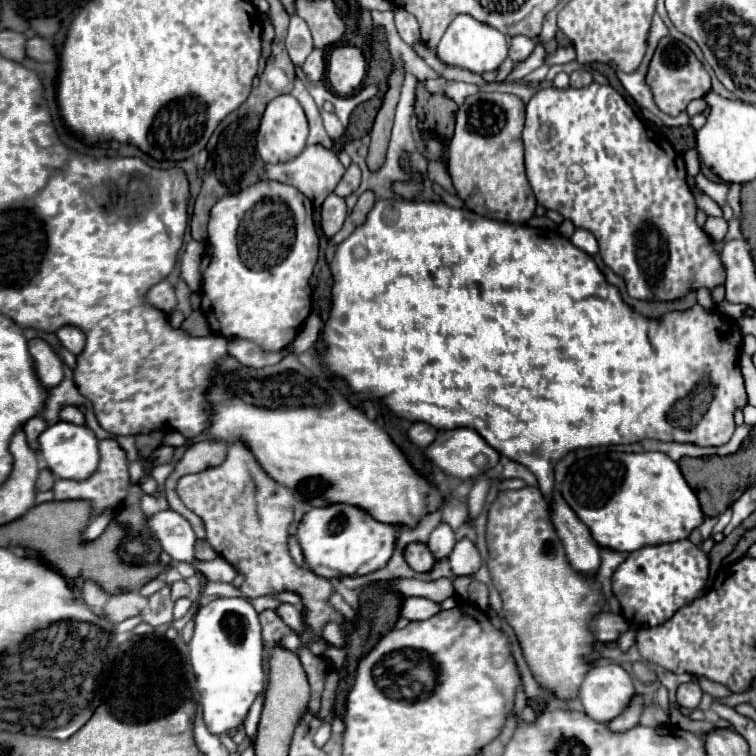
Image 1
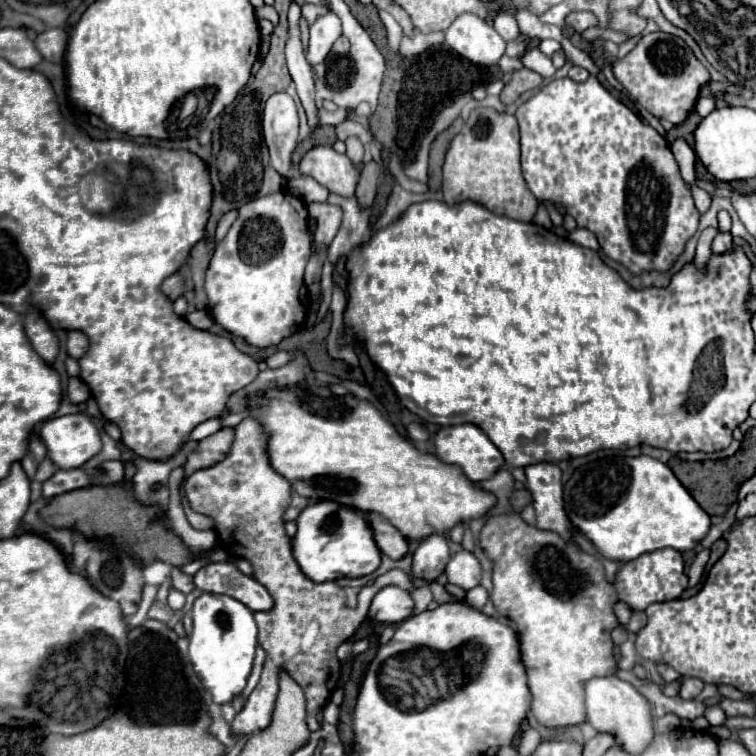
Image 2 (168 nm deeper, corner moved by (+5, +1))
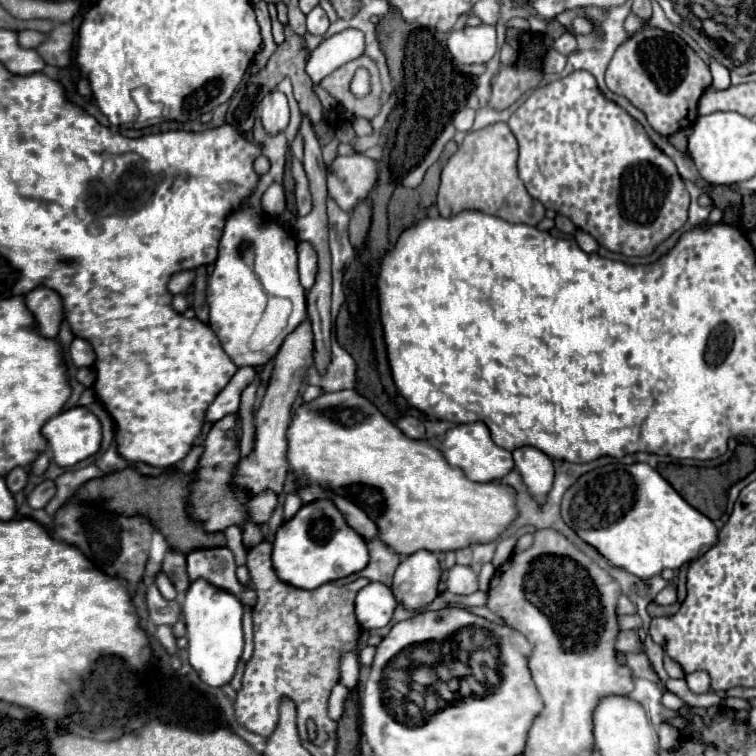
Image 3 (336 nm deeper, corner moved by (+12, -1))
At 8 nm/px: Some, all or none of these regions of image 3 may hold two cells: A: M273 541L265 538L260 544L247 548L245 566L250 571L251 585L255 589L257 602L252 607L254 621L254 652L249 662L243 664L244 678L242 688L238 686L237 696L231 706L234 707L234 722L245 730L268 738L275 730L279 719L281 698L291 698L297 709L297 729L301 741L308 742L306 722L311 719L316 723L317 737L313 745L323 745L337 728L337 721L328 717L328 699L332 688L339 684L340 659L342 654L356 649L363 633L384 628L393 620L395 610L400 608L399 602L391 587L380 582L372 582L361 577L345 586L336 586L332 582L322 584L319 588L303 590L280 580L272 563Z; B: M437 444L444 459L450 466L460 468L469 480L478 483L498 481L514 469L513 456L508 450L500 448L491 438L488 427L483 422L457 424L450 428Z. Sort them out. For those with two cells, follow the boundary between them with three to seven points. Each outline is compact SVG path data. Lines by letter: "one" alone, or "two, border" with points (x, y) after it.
A: two, border (370, 580), (354, 598), (355, 618), (362, 633)
B: one

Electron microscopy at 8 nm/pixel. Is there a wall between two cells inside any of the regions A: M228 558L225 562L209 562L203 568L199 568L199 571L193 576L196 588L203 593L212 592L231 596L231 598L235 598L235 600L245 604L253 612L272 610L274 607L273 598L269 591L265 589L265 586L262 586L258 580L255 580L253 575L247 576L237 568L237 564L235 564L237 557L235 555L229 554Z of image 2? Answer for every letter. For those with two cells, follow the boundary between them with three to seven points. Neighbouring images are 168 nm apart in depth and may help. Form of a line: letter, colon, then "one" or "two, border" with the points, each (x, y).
A: one

